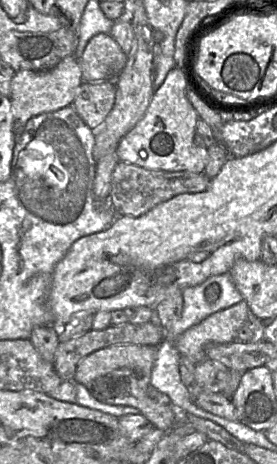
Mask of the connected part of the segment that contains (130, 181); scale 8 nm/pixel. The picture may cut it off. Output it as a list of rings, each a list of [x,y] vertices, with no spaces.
[[[119,161],[112,174],[111,206],[117,215],[140,216],[178,194],[203,192],[208,188],[209,183],[210,178],[205,173],[150,170],[135,164]]]

